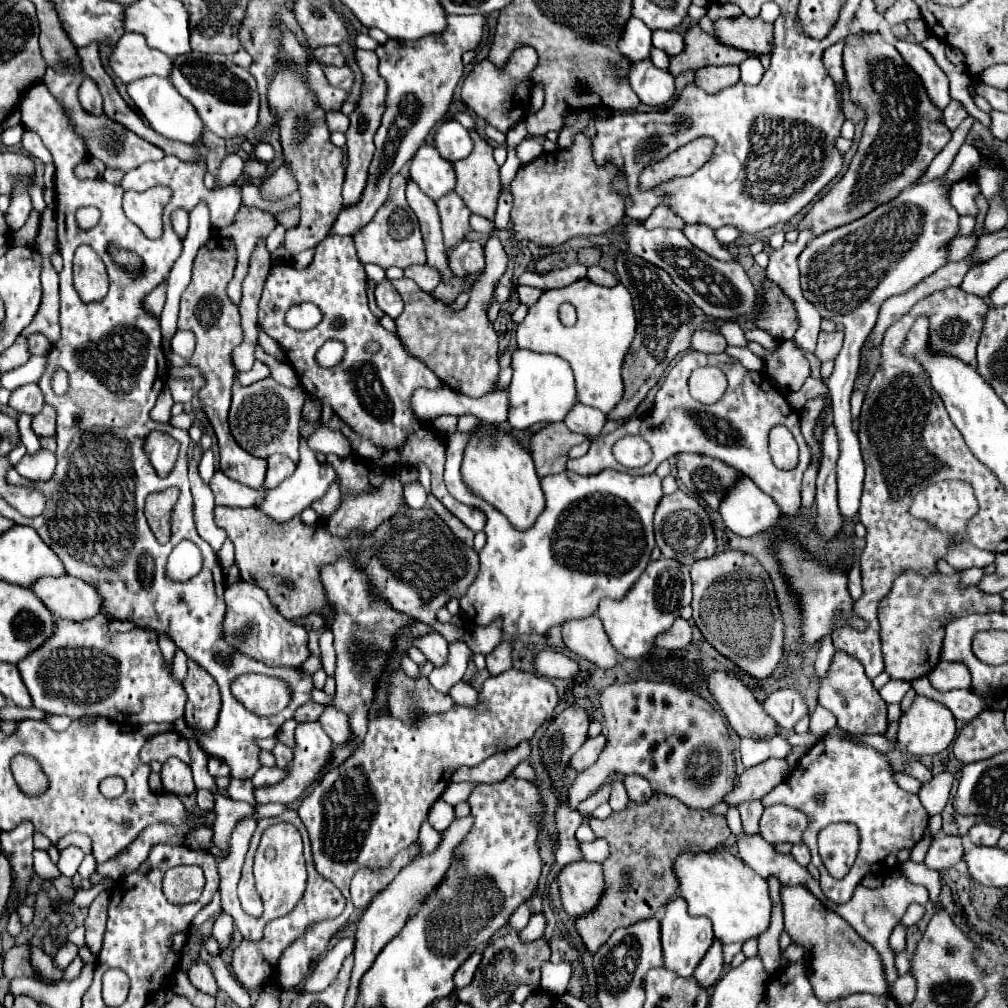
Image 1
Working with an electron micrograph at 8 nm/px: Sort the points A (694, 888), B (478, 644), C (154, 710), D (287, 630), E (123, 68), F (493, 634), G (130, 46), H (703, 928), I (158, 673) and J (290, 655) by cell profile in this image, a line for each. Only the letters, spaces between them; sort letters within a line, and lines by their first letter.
A
B F
C I
D J
E G
H

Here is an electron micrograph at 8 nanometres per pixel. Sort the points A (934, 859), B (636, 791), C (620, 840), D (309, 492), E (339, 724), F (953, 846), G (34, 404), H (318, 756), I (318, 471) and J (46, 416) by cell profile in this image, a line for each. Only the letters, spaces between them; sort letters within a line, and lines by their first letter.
A F
B
C
D I
E
G
H
J

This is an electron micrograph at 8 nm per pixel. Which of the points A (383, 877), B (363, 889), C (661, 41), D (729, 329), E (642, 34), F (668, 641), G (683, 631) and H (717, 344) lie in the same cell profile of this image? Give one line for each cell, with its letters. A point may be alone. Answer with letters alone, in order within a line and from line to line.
A B
C
D
E
F G
H

